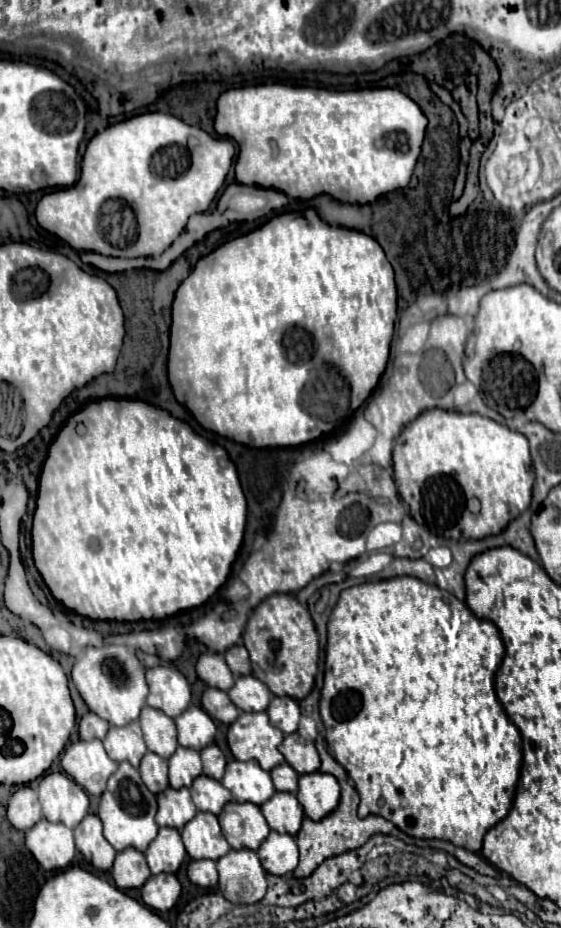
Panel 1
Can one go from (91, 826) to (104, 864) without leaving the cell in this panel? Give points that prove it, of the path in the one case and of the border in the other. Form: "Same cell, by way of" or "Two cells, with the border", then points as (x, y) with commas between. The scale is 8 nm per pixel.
Same cell, by way of (92, 844)

